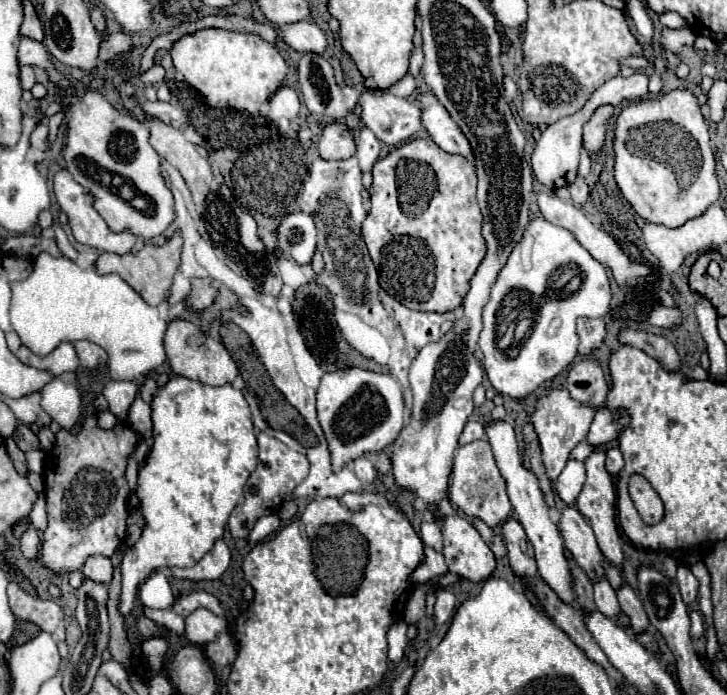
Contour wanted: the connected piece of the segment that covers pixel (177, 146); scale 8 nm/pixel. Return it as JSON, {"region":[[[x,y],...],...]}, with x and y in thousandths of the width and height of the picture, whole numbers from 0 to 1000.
{"region":[[[219,173],[202,176],[202,184],[208,190],[208,210],[221,227],[227,227],[249,247],[265,279],[268,294],[279,294],[287,279],[287,265],[293,259],[285,227],[276,224],[274,213],[263,207],[249,187],[230,181]]]}

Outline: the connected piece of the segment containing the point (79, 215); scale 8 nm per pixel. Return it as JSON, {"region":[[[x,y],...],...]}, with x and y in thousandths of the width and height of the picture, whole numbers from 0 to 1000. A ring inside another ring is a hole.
{"region":[[[84,245],[84,247],[76,250],[76,268],[73,271],[76,271],[76,282],[78,282],[78,291],[81,291],[84,302],[95,314],[95,325],[98,325],[100,340],[103,340],[106,348],[111,348],[117,354],[128,354],[128,357],[133,357],[139,363],[155,363],[155,365],[175,365],[175,363],[183,360],[188,342],[183,337],[177,337],[177,334],[164,334],[164,337],[153,334],[150,325],[144,322],[144,317],[128,299],[125,279],[111,265],[106,265],[92,245]]]}

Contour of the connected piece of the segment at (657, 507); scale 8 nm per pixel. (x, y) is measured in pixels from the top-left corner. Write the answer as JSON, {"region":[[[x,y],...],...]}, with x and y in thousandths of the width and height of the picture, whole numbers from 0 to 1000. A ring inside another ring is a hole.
{"region":[[[871,682],[865,688],[865,711],[884,751],[904,754],[912,745],[912,722],[898,699],[890,694],[890,688],[884,688],[882,682]]]}

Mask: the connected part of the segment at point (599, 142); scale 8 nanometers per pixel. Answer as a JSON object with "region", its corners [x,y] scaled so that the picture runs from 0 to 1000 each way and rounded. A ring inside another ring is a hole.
{"region":[[[824,153],[824,158],[818,158],[818,164],[813,164],[813,170],[802,181],[802,210],[813,227],[832,210],[835,176],[843,167],[843,161],[843,153]]]}

